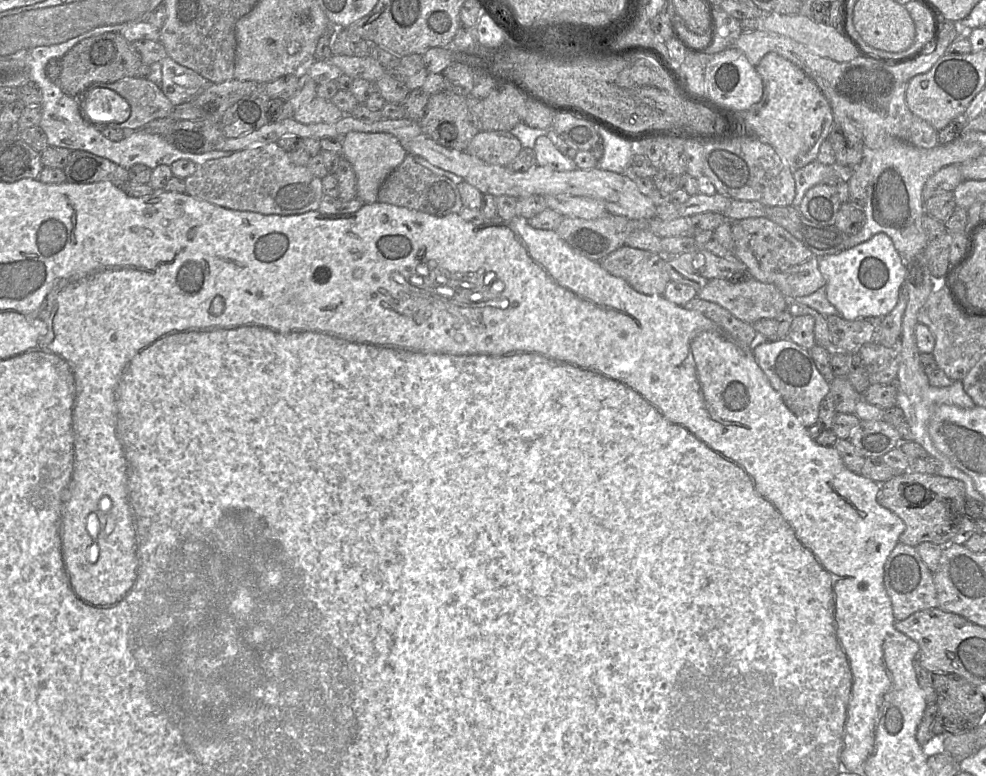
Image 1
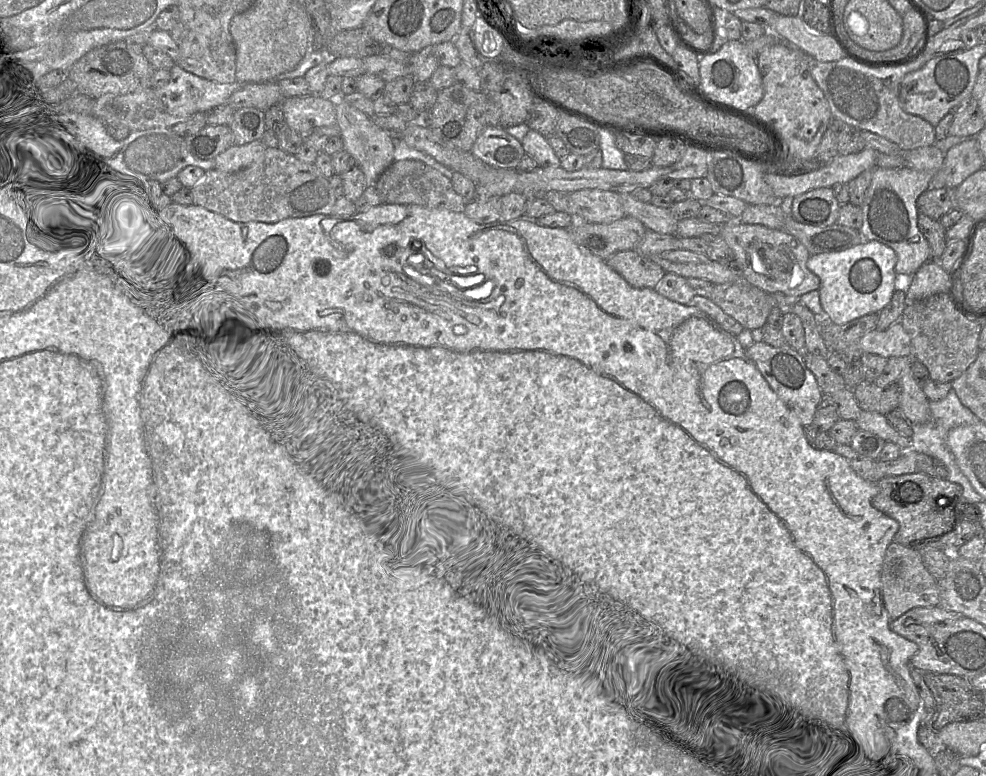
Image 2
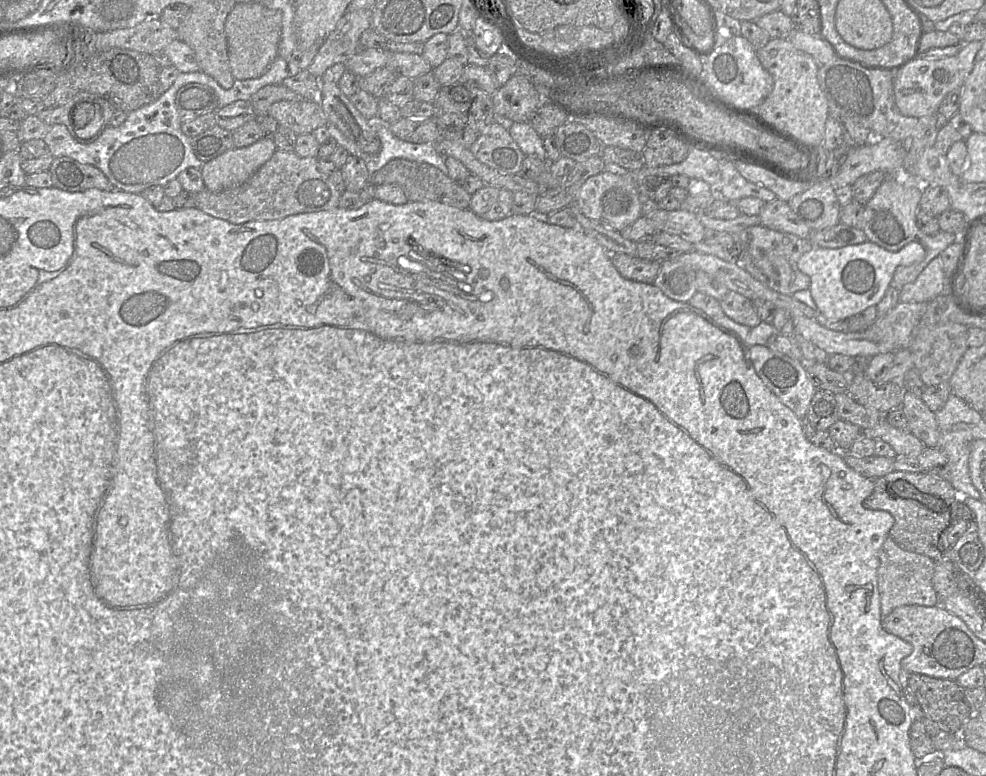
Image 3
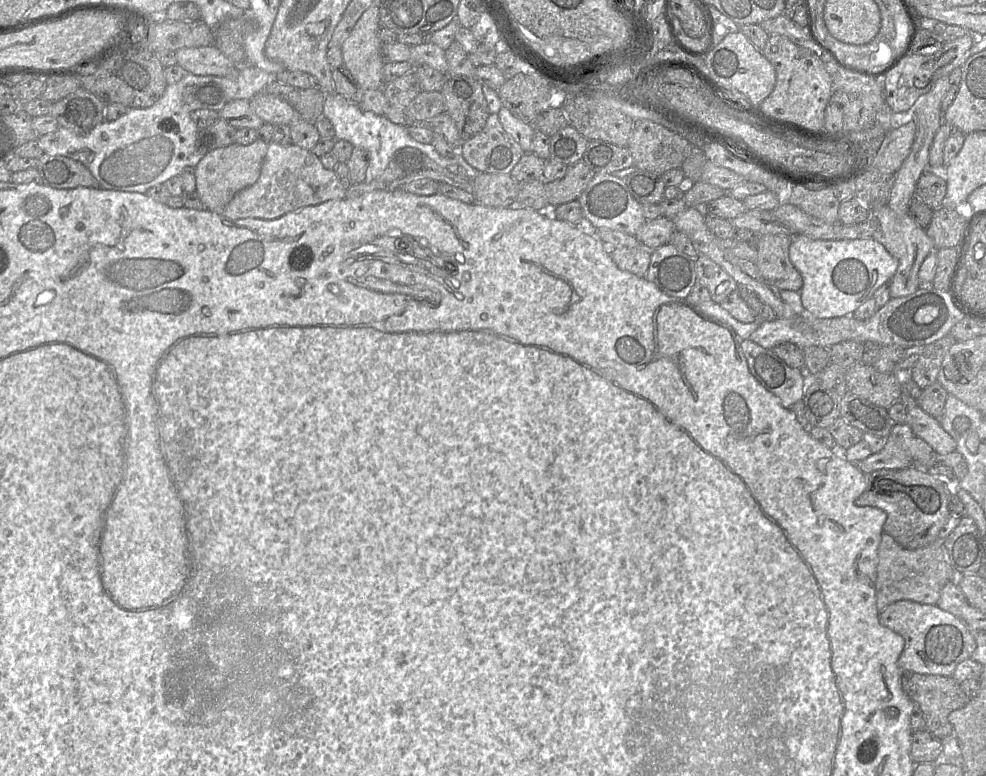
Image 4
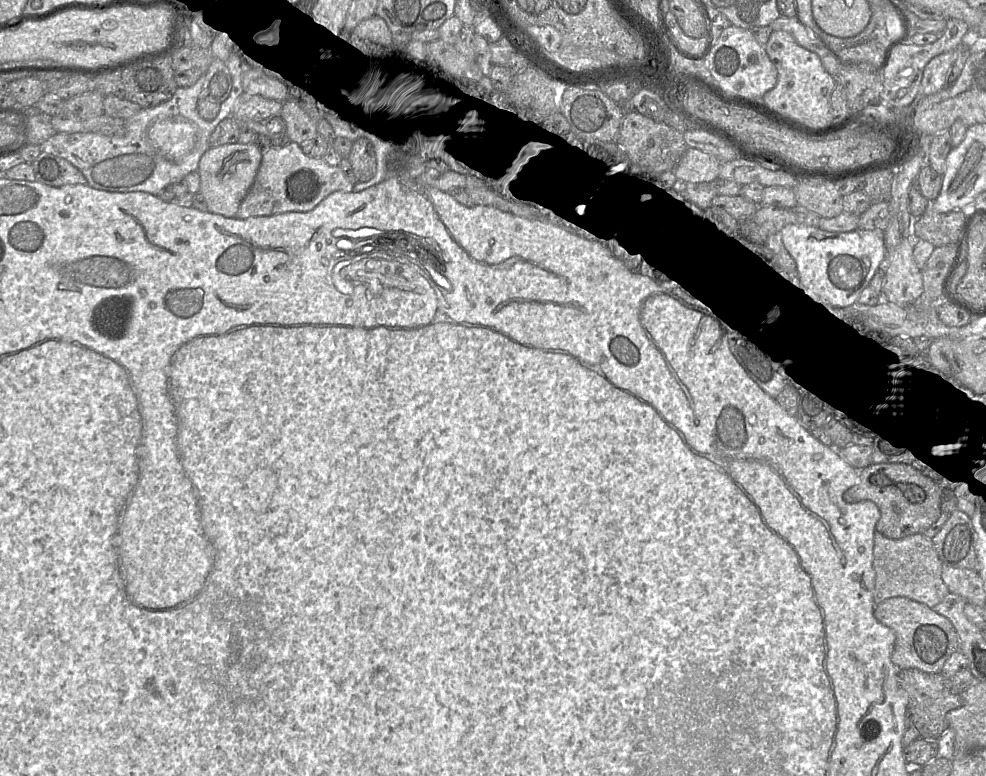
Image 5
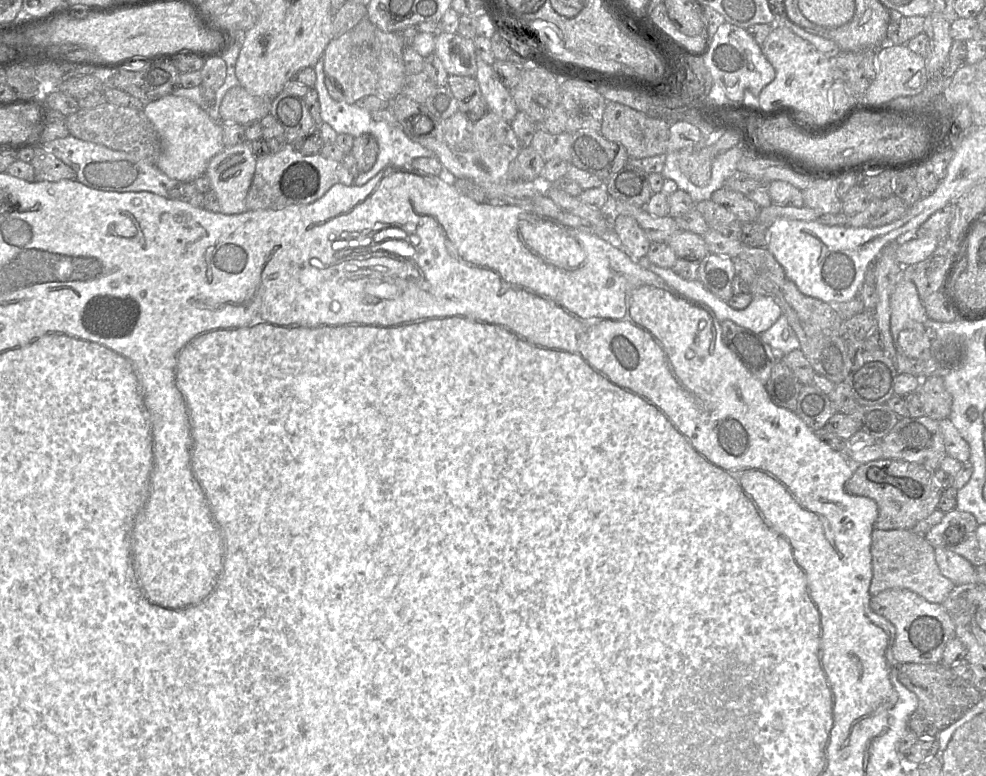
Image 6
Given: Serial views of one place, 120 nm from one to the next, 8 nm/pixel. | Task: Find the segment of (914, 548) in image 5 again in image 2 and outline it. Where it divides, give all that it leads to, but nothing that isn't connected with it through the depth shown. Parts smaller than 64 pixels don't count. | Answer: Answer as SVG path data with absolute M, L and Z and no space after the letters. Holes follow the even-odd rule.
M891 542L887 547L881 571L883 599L889 617L899 618L907 611L917 607L939 606L937 580L925 567L920 551Z

